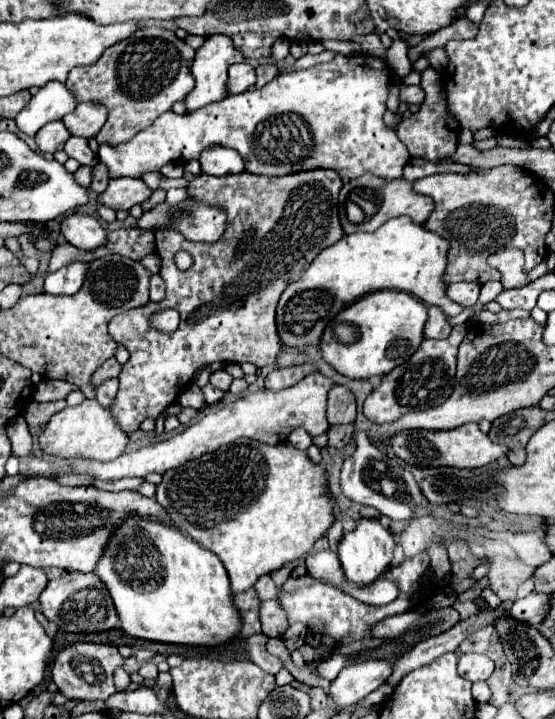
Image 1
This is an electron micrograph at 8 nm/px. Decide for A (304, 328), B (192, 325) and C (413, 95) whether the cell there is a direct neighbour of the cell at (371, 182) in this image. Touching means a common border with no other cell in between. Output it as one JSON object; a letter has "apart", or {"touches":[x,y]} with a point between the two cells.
{"A":{"touches":[386,221]},"B":{"touches":[338,211]},"C":"apart"}

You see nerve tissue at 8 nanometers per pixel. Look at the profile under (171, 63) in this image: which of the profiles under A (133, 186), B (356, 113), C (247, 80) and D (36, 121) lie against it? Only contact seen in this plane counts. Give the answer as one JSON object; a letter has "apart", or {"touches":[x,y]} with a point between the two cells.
{"A":"apart","B":{"touches":[137,132]},"C":"apart","D":{"touches":[71,92]}}

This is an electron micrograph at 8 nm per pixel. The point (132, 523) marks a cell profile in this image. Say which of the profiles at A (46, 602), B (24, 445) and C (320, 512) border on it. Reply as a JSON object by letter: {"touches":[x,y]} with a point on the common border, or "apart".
{"A":{"touches":[110,596]},"B":"apart","C":{"touches":[209,551]}}

